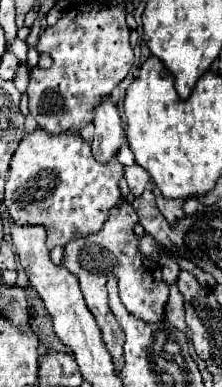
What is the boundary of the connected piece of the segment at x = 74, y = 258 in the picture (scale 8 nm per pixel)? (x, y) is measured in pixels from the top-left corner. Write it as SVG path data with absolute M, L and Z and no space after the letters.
M123 204L119 208L113 208L109 212L109 218L105 220L103 228L97 234L75 238L65 246L65 256L63 256L63 266L79 278L83 298L87 302L87 308L95 316L103 342L113 358L115 370L123 366L123 344L125 344L125 334L119 328L115 316L111 314L109 302L107 302L107 278L117 276L119 280L119 298L125 304L125 308L147 322L159 322L163 320L165 312L165 302L169 296L169 288L161 278L161 268L157 262L147 260L141 256L137 248L137 240L133 234L133 226L137 224L137 214L131 204Z

